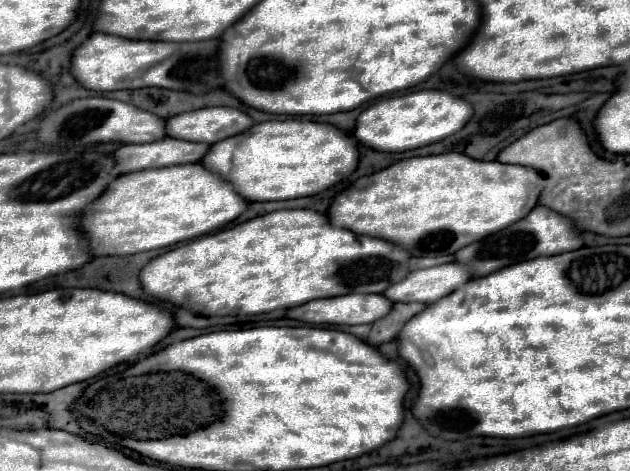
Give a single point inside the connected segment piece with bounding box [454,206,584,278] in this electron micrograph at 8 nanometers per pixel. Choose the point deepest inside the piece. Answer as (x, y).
(542, 233)

